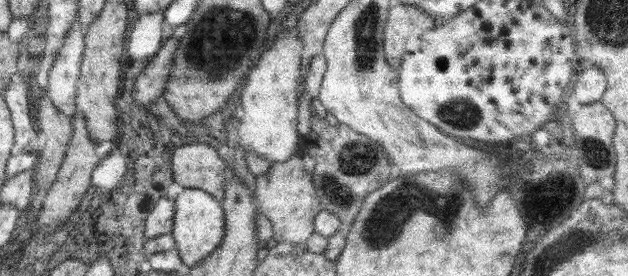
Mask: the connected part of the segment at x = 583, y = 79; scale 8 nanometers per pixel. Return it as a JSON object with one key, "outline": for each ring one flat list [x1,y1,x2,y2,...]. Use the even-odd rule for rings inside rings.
{"outline":[[594,66,593,68,579,68,571,85,572,97,577,106,601,101,606,91,607,81,604,72]]}

